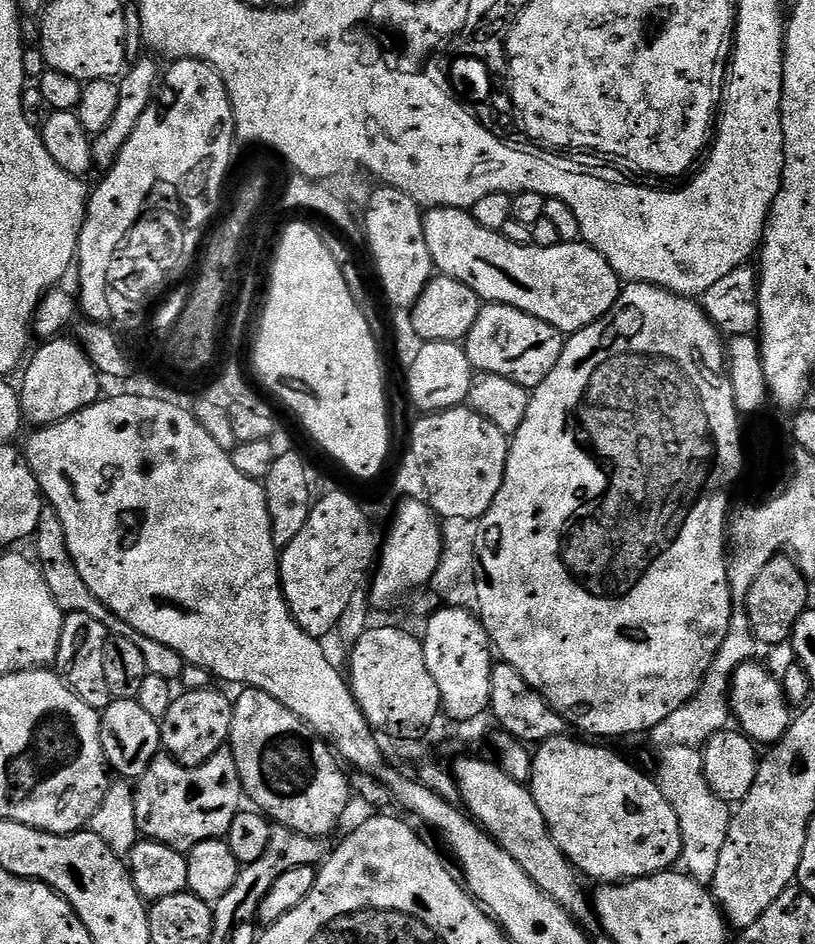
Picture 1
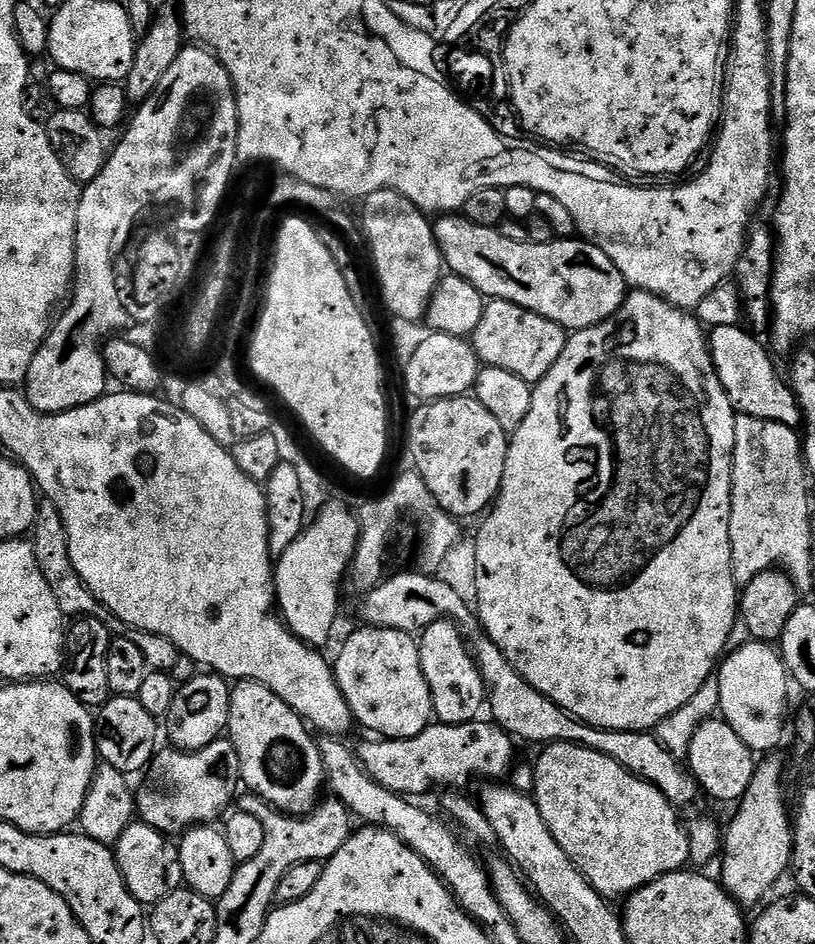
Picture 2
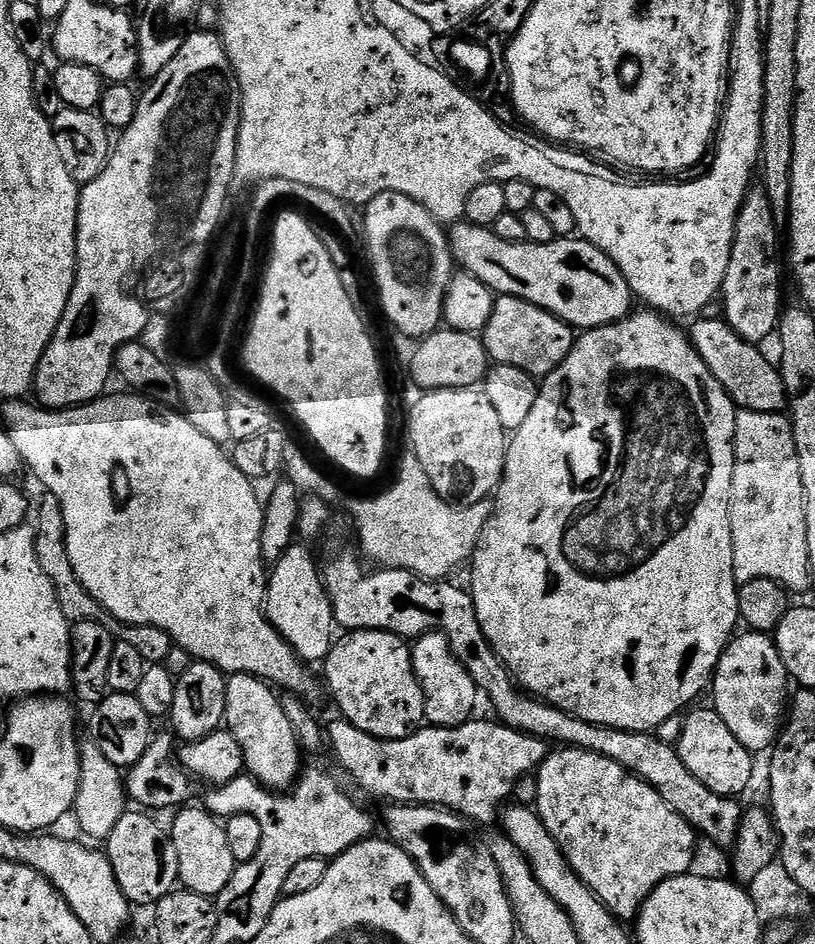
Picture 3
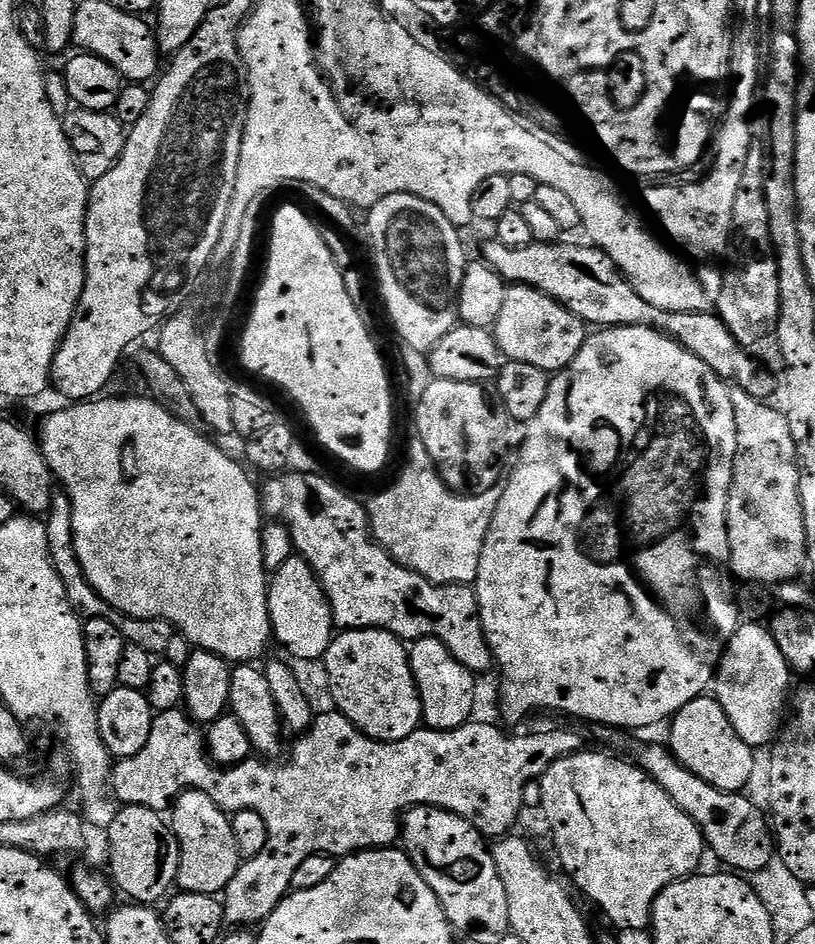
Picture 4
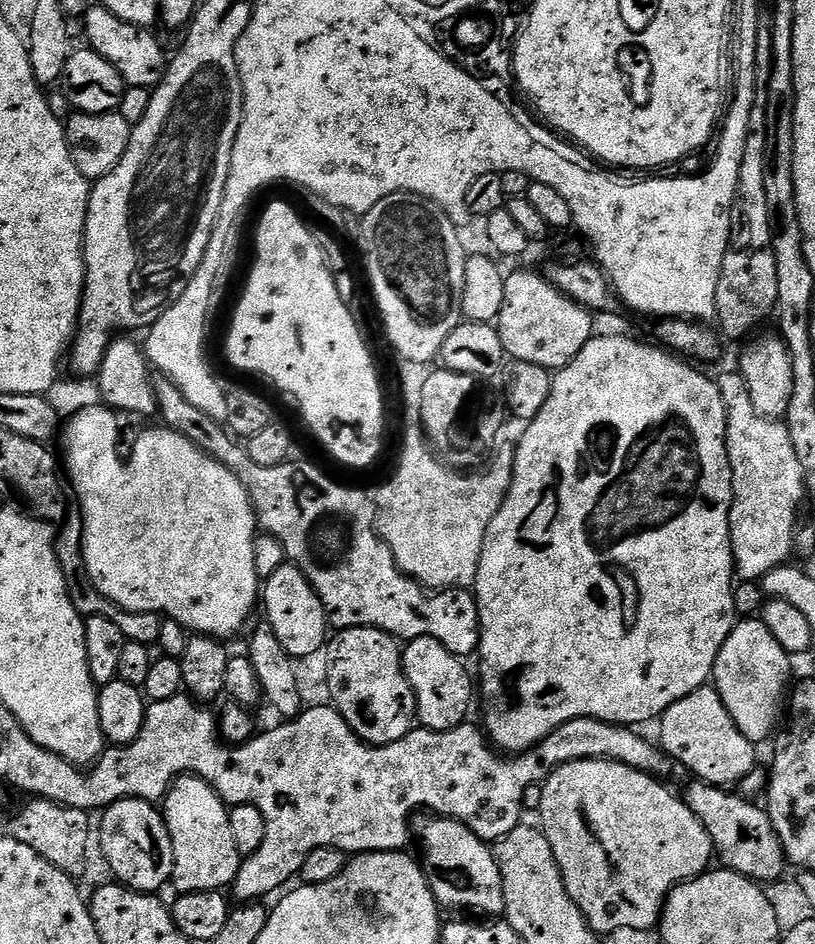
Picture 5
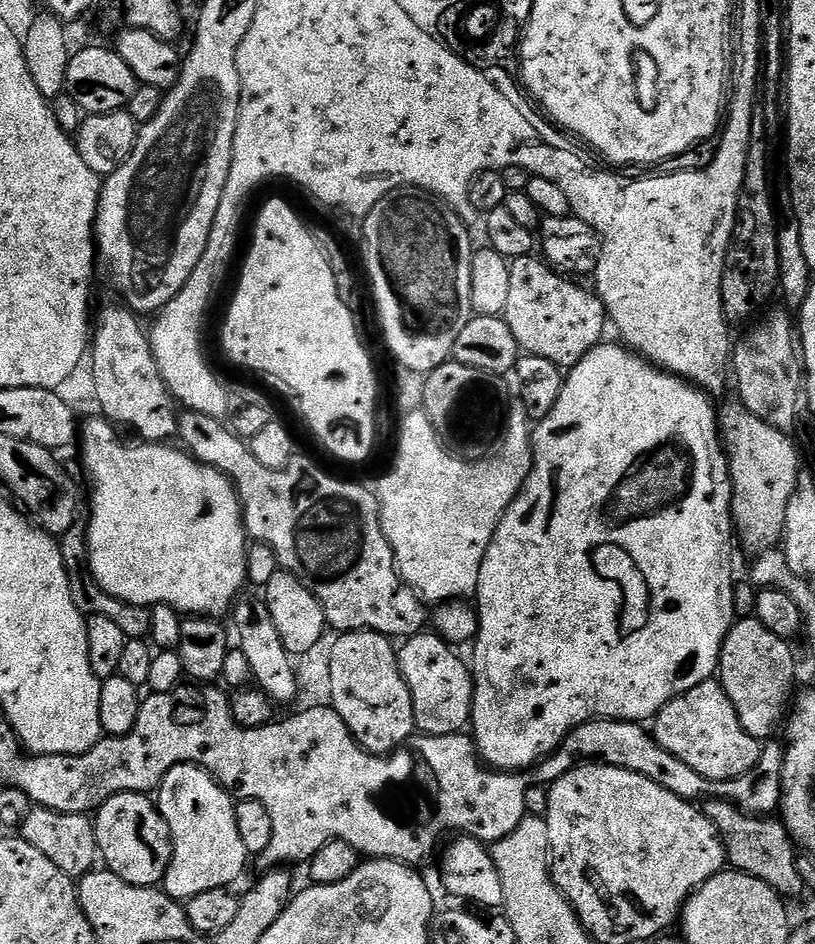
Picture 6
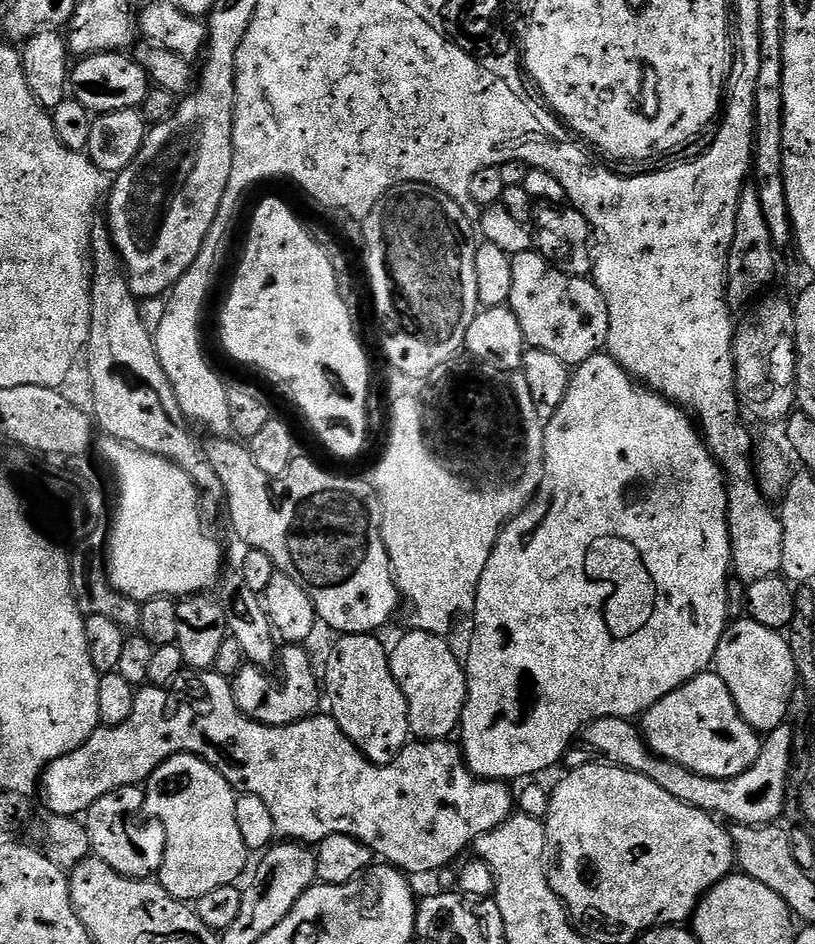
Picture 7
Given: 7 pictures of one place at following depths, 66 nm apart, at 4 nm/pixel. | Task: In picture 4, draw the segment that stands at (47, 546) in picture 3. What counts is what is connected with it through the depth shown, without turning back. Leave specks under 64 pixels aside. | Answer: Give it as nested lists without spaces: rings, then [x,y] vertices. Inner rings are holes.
[[[63,490],[53,491],[52,494],[52,506],[46,513],[46,542],[54,570],[58,570],[58,578],[62,578],[62,586],[66,586],[66,598],[77,614],[84,618],[106,618],[117,630],[122,630],[124,641],[138,646],[141,650],[146,650],[154,658],[163,657],[166,646],[174,635],[174,629],[170,622],[166,622],[162,618],[123,616],[122,613],[112,609],[110,602],[103,600],[88,584],[88,579],[84,576],[82,566],[76,557],[72,503]]]

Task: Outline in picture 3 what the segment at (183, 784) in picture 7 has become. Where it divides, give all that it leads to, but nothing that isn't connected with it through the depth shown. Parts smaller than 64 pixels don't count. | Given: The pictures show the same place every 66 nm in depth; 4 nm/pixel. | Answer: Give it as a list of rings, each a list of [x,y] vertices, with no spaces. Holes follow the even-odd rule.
[[[181,807],[175,813],[176,821],[170,824],[174,850],[178,850],[179,883],[194,894],[216,898],[228,885],[238,865],[234,854],[230,854],[230,842],[226,842],[224,824],[207,807],[192,807]]]

